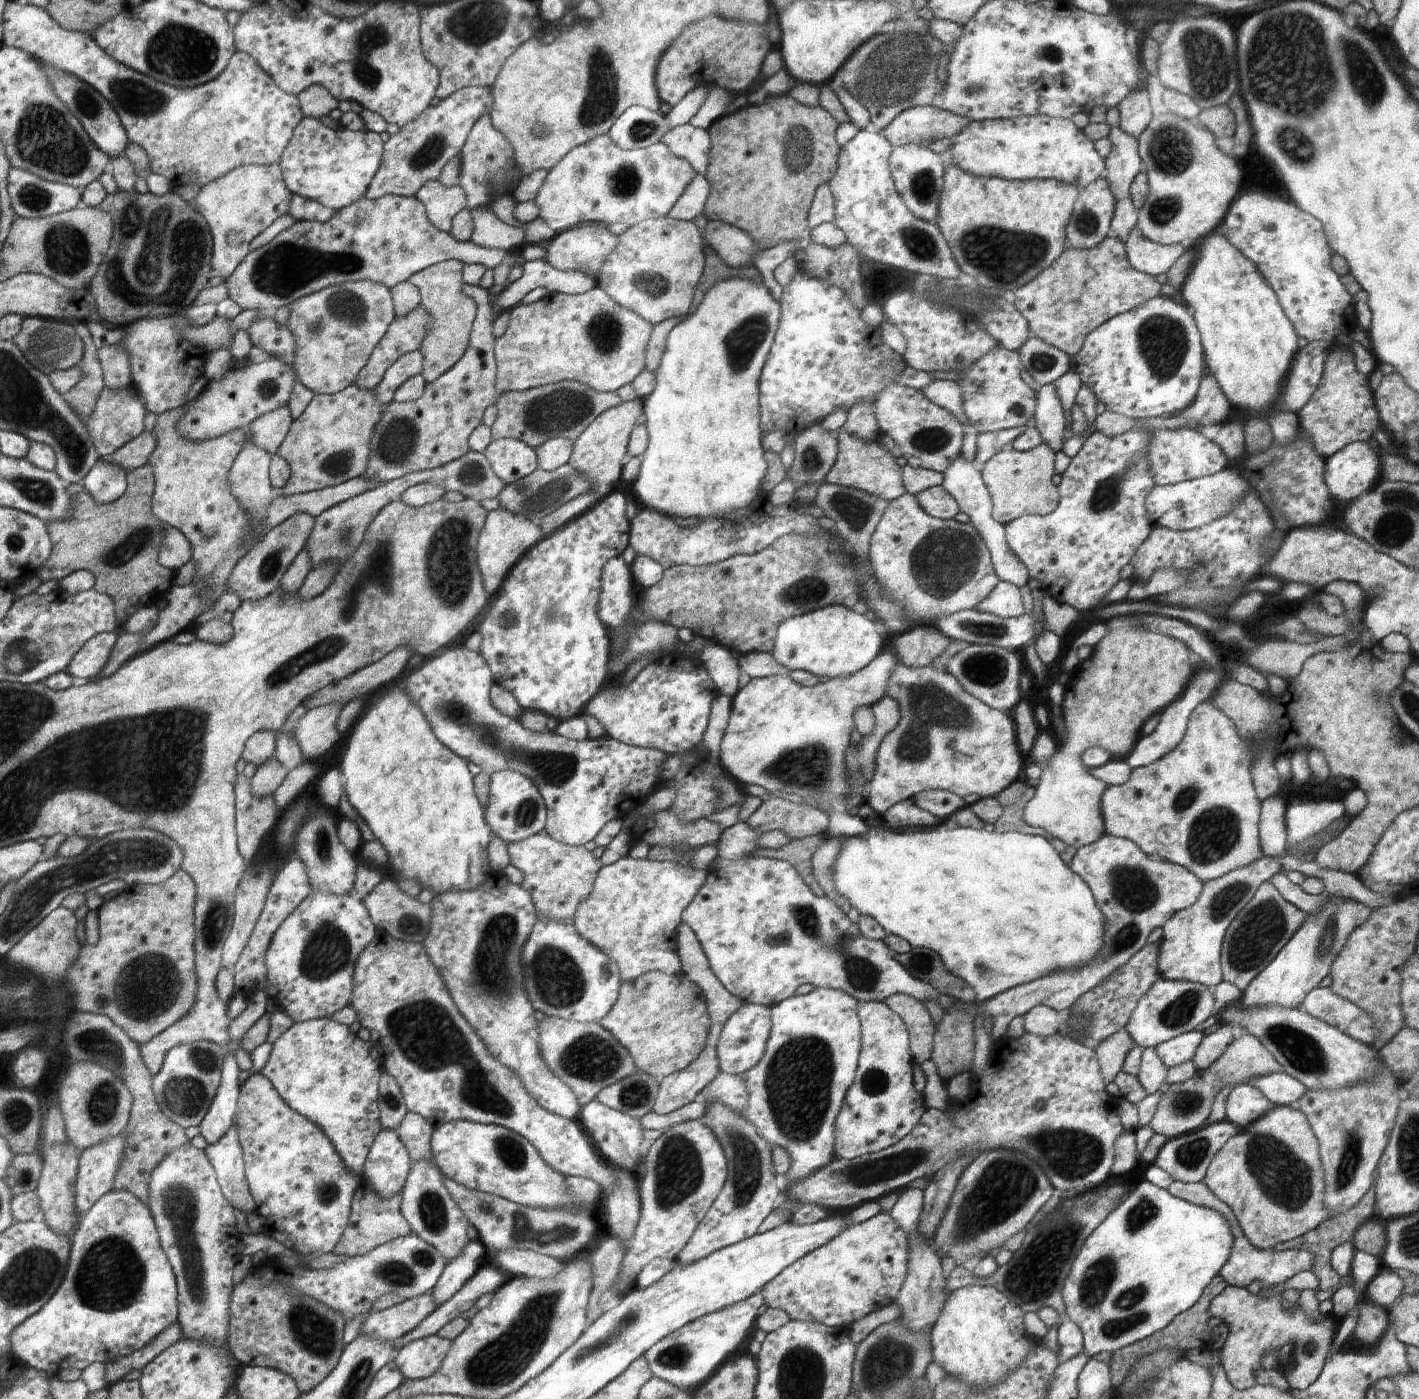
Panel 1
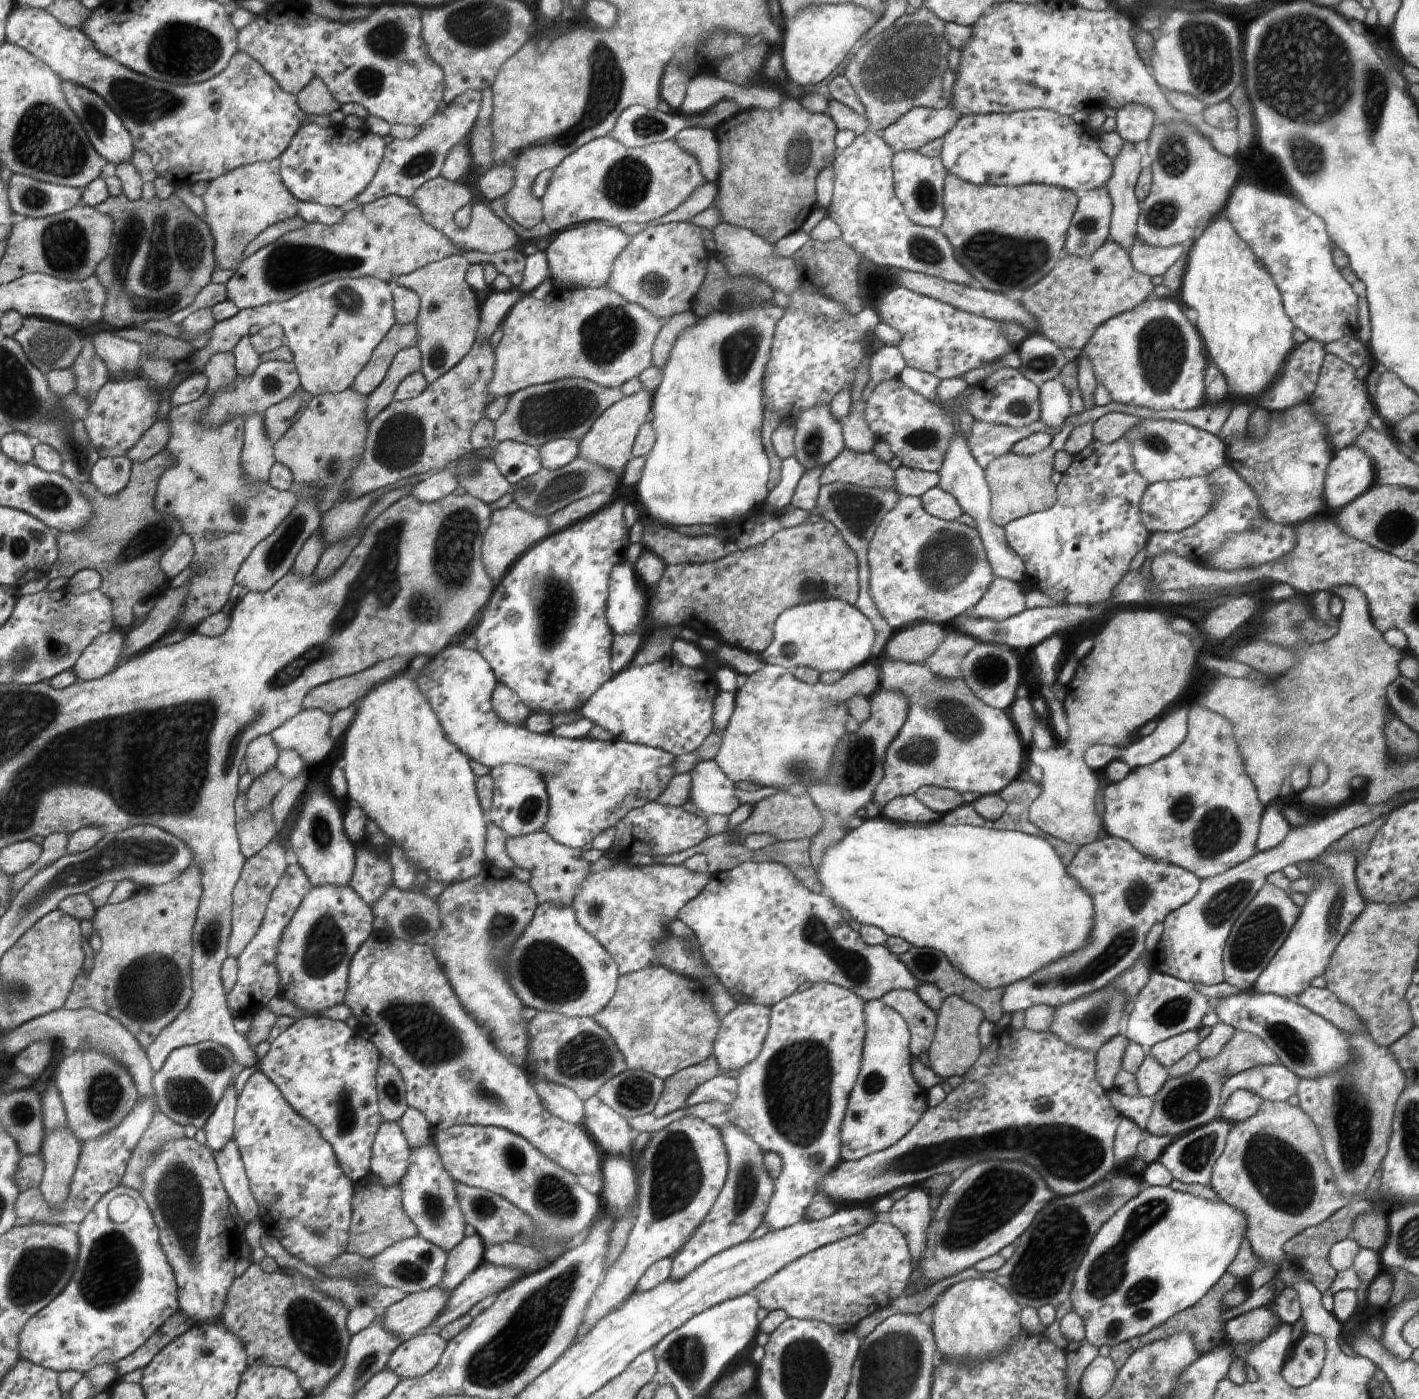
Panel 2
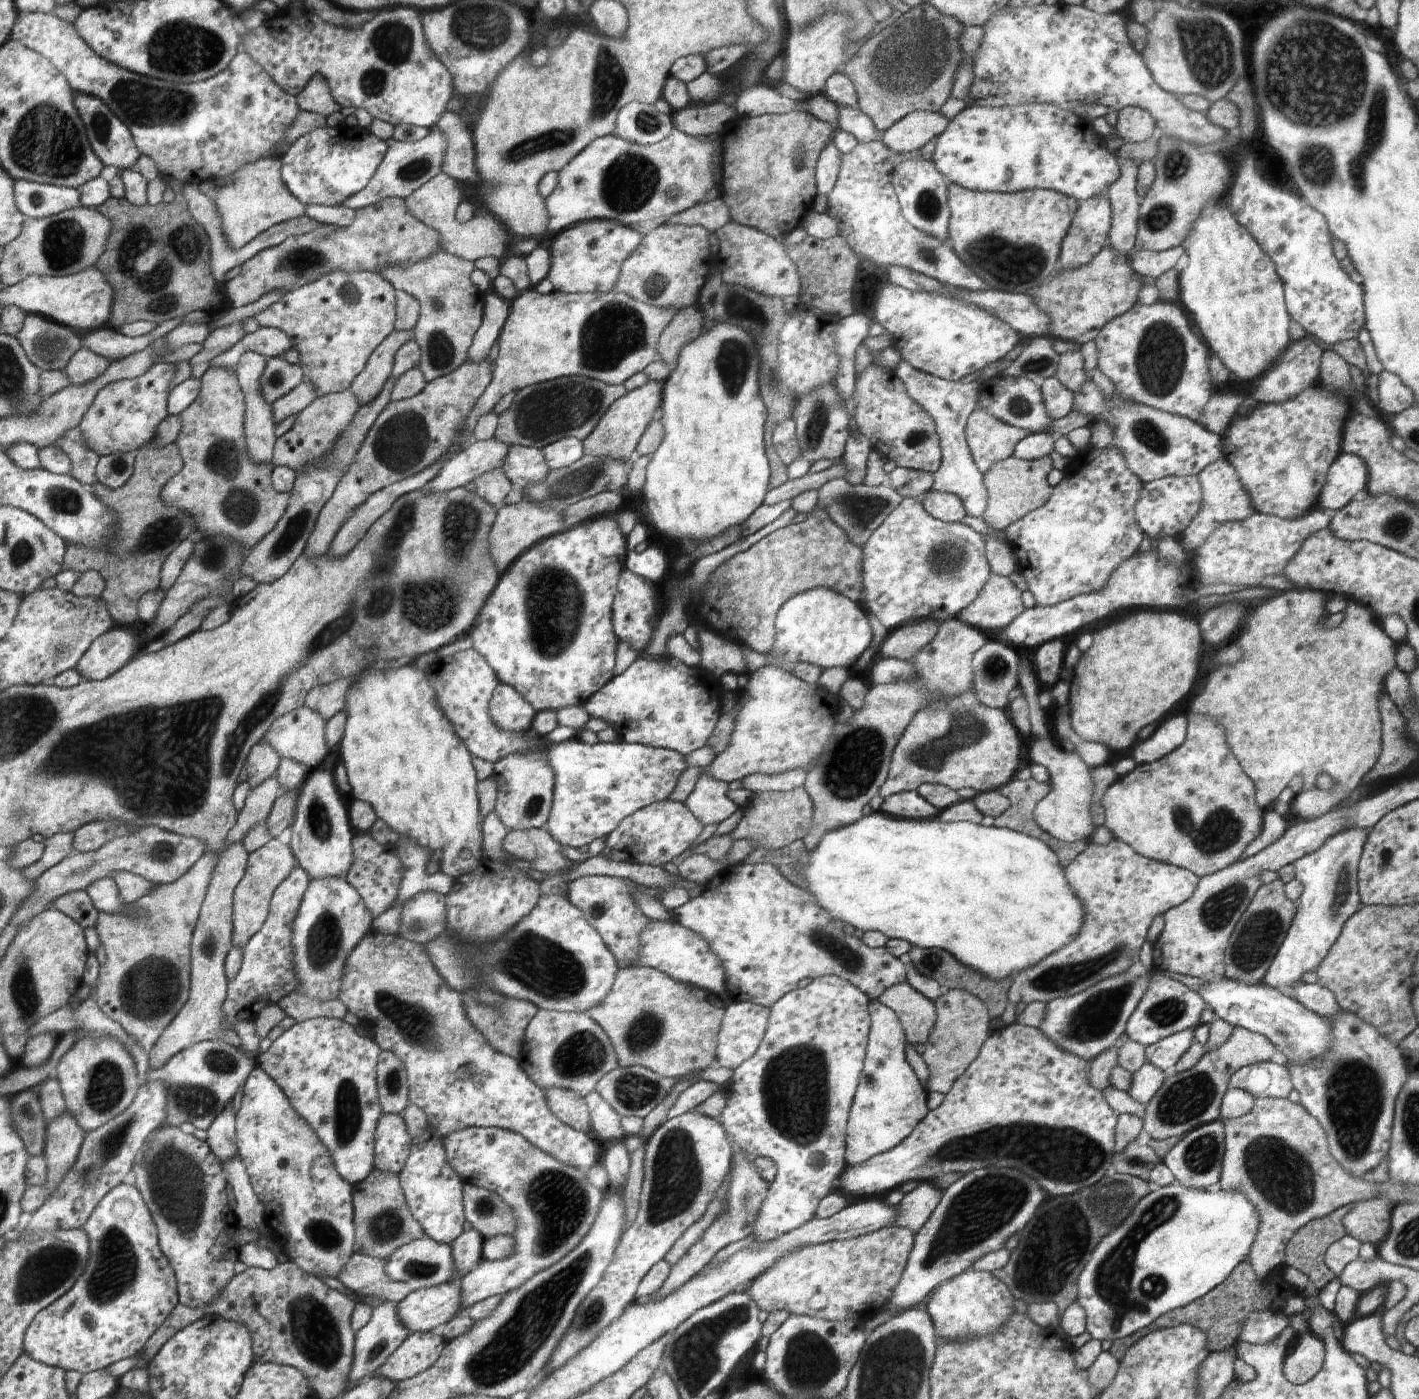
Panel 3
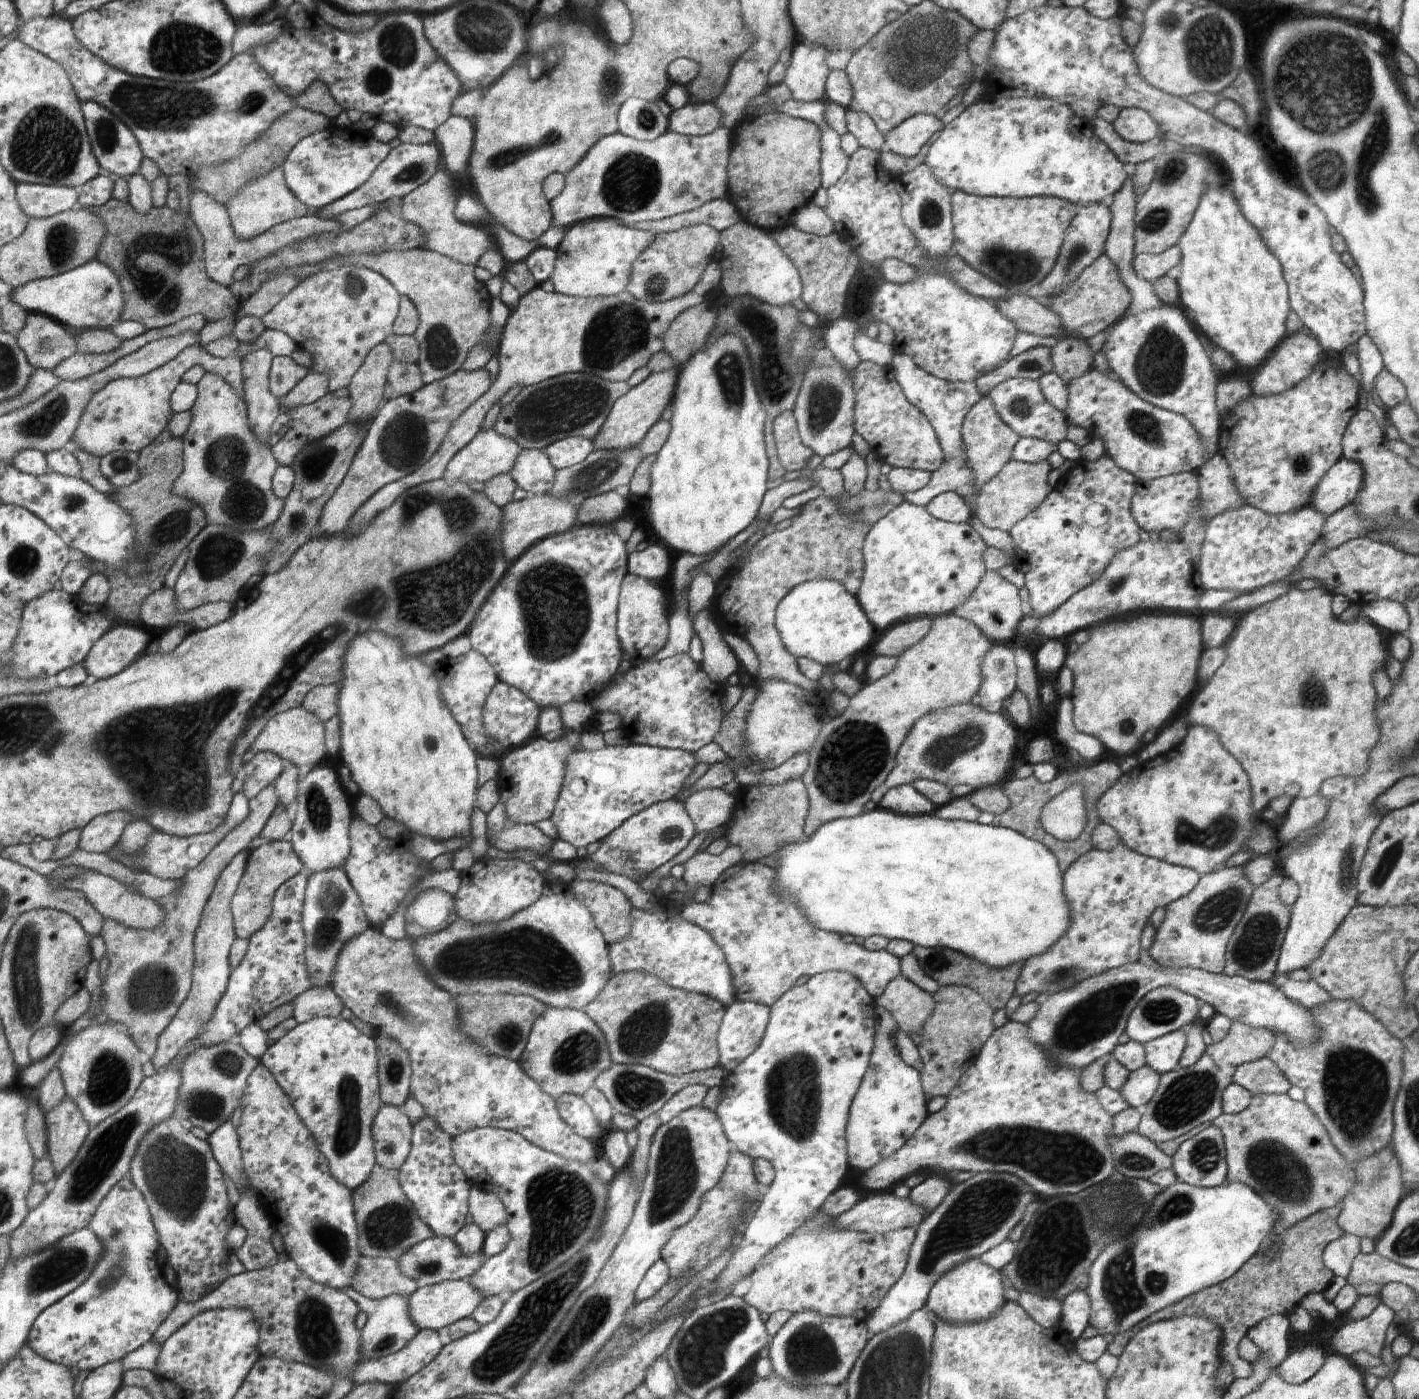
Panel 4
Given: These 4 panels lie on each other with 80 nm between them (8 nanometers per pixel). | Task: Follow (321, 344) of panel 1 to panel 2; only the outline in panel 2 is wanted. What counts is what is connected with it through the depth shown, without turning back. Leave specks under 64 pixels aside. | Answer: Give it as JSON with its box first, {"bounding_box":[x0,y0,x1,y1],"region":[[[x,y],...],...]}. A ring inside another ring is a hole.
{"bounding_box":[192,277,396,397],"region":[[[346,277],[336,281],[328,281],[312,290],[297,294],[288,301],[262,305],[254,309],[239,309],[236,315],[229,319],[218,321],[211,328],[208,344],[197,350],[192,358],[194,372],[203,372],[209,358],[219,352],[232,352],[234,345],[246,336],[253,324],[270,326],[277,324],[285,332],[284,344],[293,354],[292,362],[300,372],[300,389],[315,397],[324,393],[342,393],[353,386],[358,373],[368,364],[372,352],[386,333],[396,324],[396,304],[393,302],[393,284],[374,277],[353,279]]]}

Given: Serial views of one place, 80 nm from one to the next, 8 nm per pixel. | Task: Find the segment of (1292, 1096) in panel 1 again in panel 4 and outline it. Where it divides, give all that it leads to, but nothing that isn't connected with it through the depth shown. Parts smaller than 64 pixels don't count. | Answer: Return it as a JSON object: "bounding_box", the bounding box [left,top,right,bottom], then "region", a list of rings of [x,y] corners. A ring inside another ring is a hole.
{"bounding_box":[1233,1056,1292,1095],"region":[[[1267,1056],[1237,1066],[1233,1082],[1249,1090],[1253,1095],[1287,1094],[1292,1085],[1278,1065]]]}

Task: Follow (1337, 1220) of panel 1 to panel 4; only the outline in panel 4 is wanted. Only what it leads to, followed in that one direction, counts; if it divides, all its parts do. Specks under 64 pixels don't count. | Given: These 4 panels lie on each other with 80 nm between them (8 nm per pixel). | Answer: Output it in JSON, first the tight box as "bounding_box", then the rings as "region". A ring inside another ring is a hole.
{"bounding_box":[1107,1207,1345,1379],"region":[[[1341,1207],[1324,1209],[1297,1222],[1285,1232],[1283,1251],[1278,1258],[1268,1261],[1262,1254],[1256,1254],[1247,1260],[1236,1274],[1220,1284],[1201,1290],[1192,1297],[1183,1298],[1176,1304],[1151,1314],[1145,1321],[1132,1327],[1125,1333],[1114,1336],[1107,1351],[1116,1358],[1120,1357],[1128,1341],[1139,1328],[1158,1321],[1168,1321],[1184,1315],[1200,1317],[1213,1323],[1221,1330],[1219,1356],[1232,1366],[1235,1379],[1247,1379],[1253,1373],[1253,1366],[1238,1354],[1238,1345],[1248,1329],[1263,1321],[1271,1314],[1290,1314],[1304,1296],[1310,1292],[1324,1292],[1333,1272],[1323,1263],[1323,1250],[1330,1241],[1339,1239],[1345,1232],[1337,1227],[1337,1218]]]}

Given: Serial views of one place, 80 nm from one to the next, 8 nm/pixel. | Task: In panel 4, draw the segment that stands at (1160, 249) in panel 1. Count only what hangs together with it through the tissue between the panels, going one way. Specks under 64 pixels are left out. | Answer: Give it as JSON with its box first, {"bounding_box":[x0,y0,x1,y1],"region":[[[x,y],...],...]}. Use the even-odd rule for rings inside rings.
{"bounding_box":[1133,244,1181,282],"region":[[[1176,244],[1161,253],[1142,253],[1134,256],[1133,270],[1141,279],[1154,282],[1166,275],[1166,272],[1174,268],[1180,260],[1181,250]]]}

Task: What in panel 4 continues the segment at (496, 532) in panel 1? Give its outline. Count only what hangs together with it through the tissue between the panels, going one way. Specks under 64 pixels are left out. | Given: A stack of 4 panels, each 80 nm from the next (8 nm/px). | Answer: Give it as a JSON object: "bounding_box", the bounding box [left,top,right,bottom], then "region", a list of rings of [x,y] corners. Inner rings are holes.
{"bounding_box":[501,495,577,565],"region":[[[530,495],[523,500],[511,500],[501,507],[504,516],[501,520],[501,543],[506,562],[511,565],[538,541],[546,537],[566,532],[575,526],[577,507],[566,500],[546,495]]]}

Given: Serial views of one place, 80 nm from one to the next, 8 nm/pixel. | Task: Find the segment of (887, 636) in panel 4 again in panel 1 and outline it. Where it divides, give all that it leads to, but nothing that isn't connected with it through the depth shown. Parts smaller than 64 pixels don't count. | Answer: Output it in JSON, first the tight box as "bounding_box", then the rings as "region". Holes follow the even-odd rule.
{"bounding_box":[892,626,949,668],"region":[[[912,626],[892,642],[896,658],[905,666],[923,668],[946,650],[949,639],[930,626]]]}

